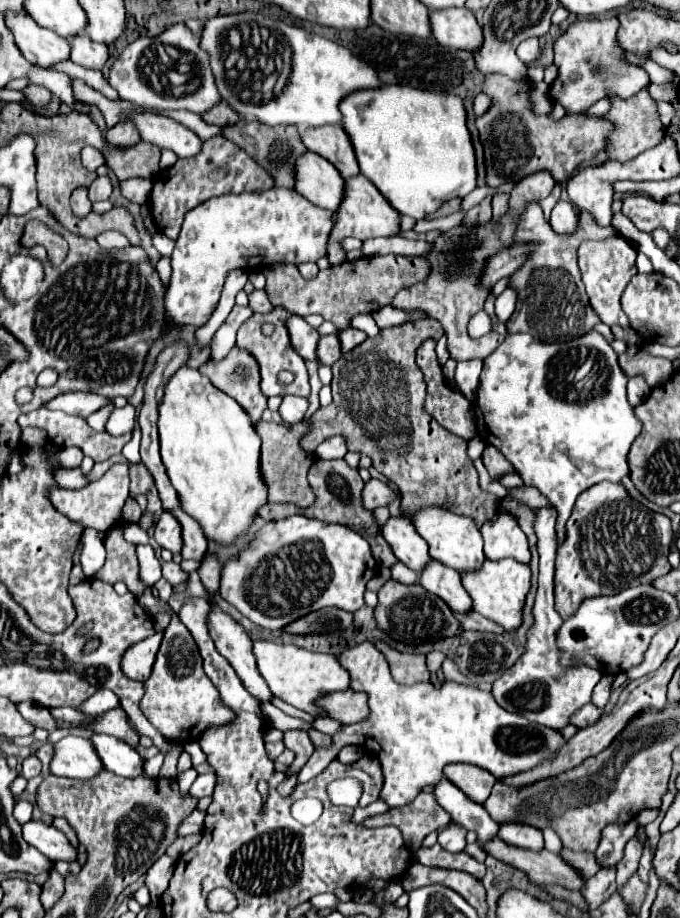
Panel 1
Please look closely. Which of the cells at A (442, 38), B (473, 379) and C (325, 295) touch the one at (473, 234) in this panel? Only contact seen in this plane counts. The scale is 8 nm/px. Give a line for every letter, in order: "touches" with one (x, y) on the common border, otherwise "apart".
A: apart
B: touches (471, 358)
C: touches (417, 282)

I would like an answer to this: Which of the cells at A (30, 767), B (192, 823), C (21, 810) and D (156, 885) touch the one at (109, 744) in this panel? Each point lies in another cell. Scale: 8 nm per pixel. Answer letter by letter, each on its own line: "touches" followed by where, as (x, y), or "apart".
A: apart
B: apart
C: apart
D: apart

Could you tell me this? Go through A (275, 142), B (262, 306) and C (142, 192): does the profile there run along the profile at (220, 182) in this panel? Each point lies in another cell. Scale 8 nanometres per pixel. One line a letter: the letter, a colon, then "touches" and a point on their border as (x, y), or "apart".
A: touches (250, 156)
B: apart
C: touches (150, 191)

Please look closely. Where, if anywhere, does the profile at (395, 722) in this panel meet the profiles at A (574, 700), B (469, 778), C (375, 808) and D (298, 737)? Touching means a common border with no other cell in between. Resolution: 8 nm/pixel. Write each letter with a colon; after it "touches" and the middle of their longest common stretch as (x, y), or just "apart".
A: touches (519, 714)
B: touches (470, 764)
C: touches (384, 802)
D: touches (306, 761)

